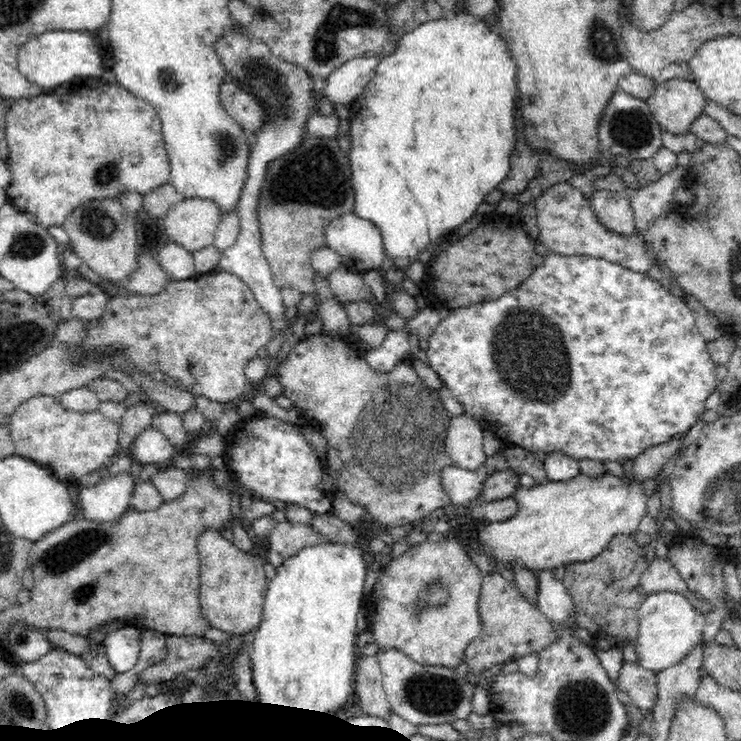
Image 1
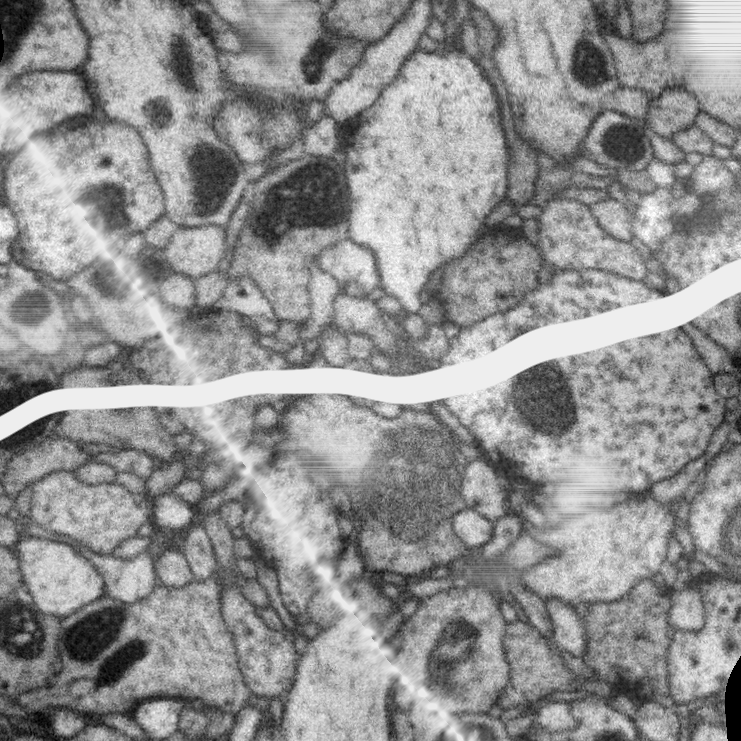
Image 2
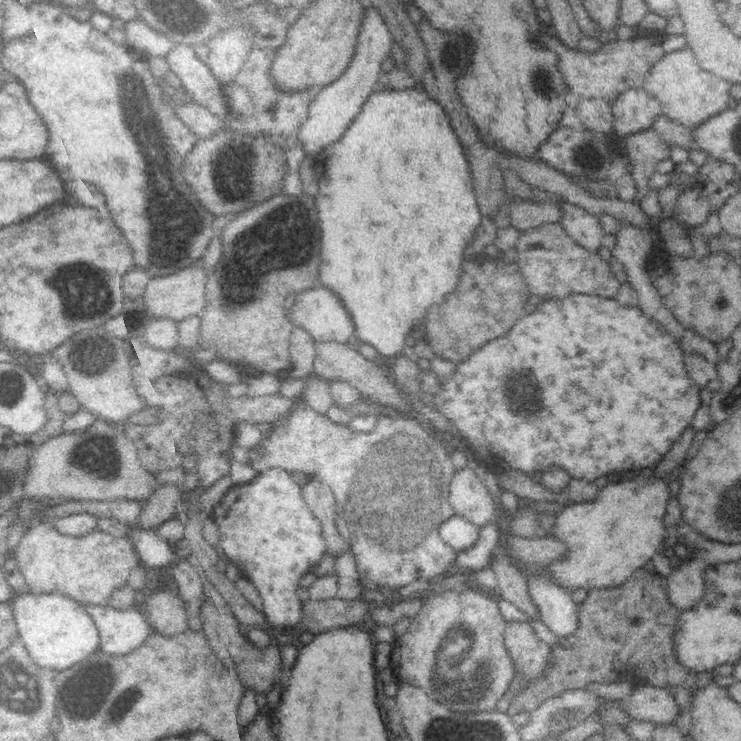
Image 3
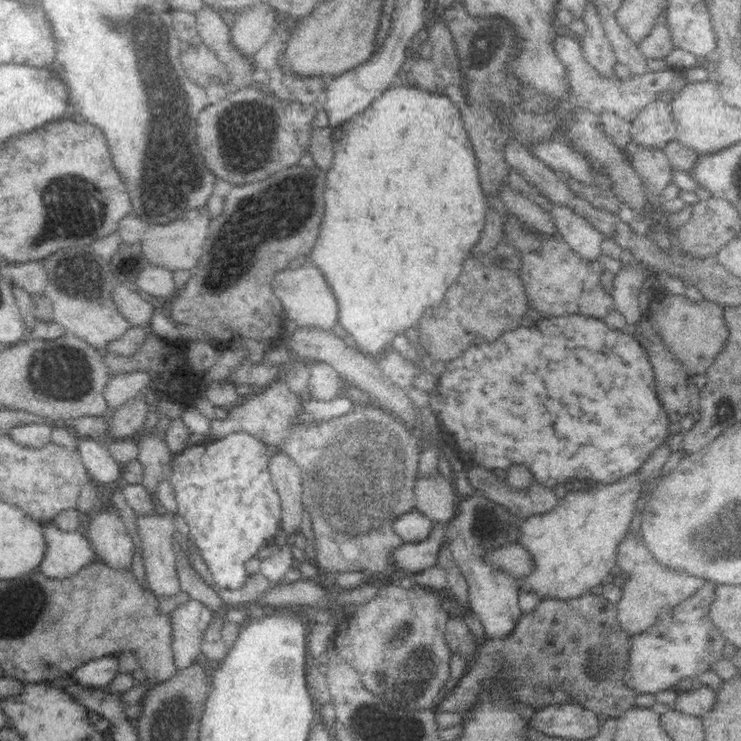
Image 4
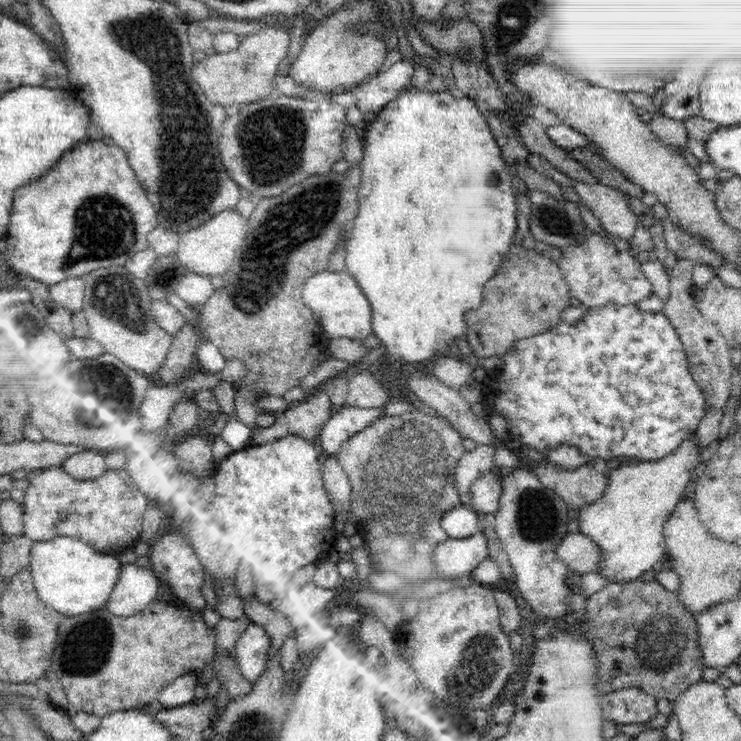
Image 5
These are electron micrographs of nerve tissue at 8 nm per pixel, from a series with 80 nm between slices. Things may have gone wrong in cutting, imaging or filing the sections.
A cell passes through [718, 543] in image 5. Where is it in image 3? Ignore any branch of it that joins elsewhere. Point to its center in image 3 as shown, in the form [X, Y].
[686, 587]

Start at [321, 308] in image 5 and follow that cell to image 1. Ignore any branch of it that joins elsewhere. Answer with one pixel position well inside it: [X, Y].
[359, 243]

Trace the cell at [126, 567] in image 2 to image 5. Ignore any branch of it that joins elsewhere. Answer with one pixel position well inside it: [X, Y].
[138, 588]

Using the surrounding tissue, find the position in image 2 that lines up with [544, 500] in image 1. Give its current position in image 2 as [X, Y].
[561, 539]

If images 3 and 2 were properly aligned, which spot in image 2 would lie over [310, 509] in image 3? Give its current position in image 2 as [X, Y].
[322, 492]

